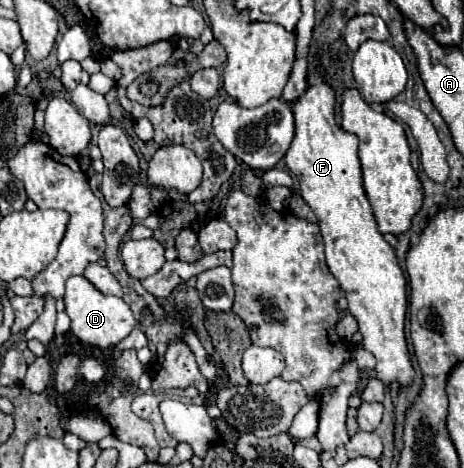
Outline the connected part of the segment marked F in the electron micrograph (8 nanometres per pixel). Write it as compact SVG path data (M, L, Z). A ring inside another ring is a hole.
M315 70L309 76L309 90L295 102L293 114L295 114L295 138L285 154L285 162L289 172L299 180L301 196L311 206L319 220L321 236L325 242L325 258L331 274L337 278L339 286L345 292L345 298L349 302L349 314L357 320L359 332L363 334L363 348L369 350L377 364L375 374L385 384L391 386L393 382L399 388L407 388L415 380L415 370L411 364L411 356L405 342L405 314L407 314L407 282L405 274L399 268L395 250L389 246L389 242L383 238L383 234L377 228L377 222L373 218L373 210L369 206L369 200L363 190L363 176L361 176L361 164L357 156L357 136L347 134L341 130L335 122L335 90L327 86L323 80L323 70Z

